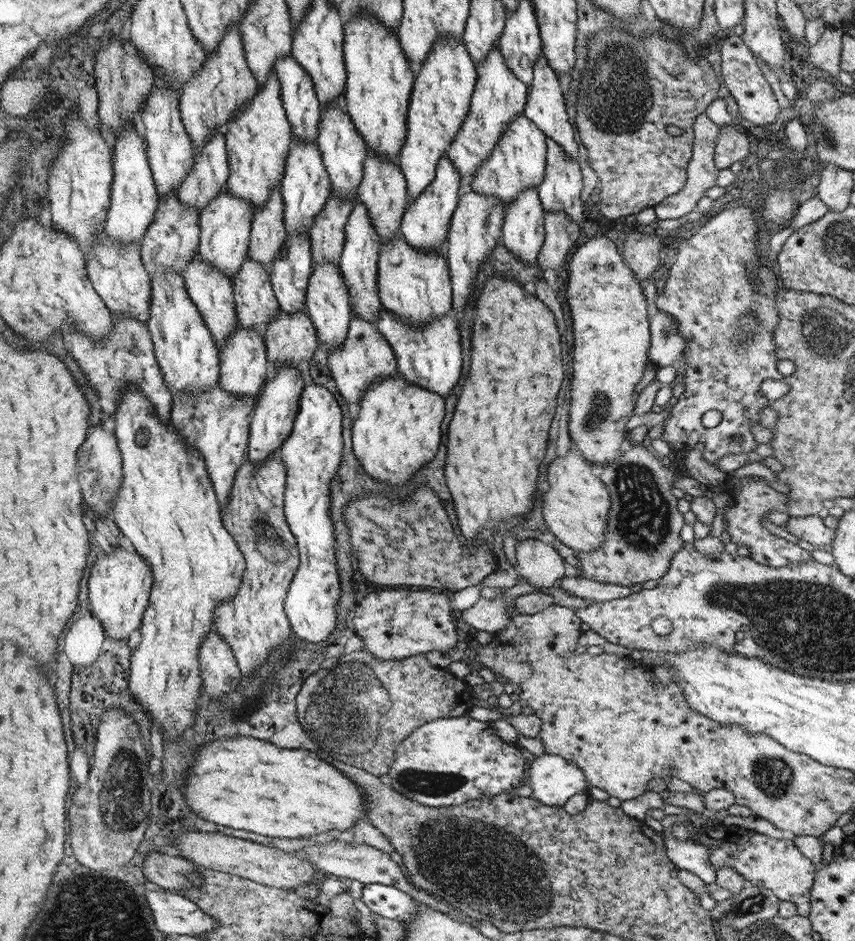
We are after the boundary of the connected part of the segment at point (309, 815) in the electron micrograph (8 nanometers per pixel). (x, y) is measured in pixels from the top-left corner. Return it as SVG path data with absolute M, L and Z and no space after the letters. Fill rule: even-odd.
M249 736L217 738L217 742L203 746L187 774L183 794L185 802L197 816L227 828L247 830L249 834L261 834L267 838L307 838L325 830L343 832L355 826L357 820L365 818L367 812L365 792L341 774L339 768L321 760L315 752L277 748L271 742L261 742Z

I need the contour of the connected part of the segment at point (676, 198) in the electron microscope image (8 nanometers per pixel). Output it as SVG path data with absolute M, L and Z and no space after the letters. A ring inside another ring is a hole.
M701 114L695 120L695 126L691 128L691 132L695 136L695 144L693 144L693 158L687 164L687 184L677 194L665 196L657 206L653 206L653 212L655 212L657 220L675 220L675 218L681 218L681 216L689 214L691 210L695 210L697 200L703 198L705 192L715 186L717 172L719 172L719 168L715 168L715 164L713 164L713 148L715 148L715 142L717 142L717 126L711 120L707 120L705 114Z

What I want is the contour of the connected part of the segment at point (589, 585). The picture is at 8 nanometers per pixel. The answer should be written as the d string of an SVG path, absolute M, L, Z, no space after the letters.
M567 574L565 578L559 580L561 582L561 590L565 590L567 594L581 598L581 600L589 600L589 602L611 602L611 600L623 600L627 596L631 596L631 588L623 588L617 584L603 584L603 582L595 582L595 580L587 580L587 578L577 578L575 574Z

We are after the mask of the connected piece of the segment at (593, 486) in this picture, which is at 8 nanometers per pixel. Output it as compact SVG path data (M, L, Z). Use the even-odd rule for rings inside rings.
M571 446L571 450L565 456L559 456L549 464L545 482L547 492L543 494L541 510L545 518L547 530L571 548L573 552L591 552L605 544L605 534L609 528L609 512L611 512L611 494L601 478L591 474L591 466L583 454Z

